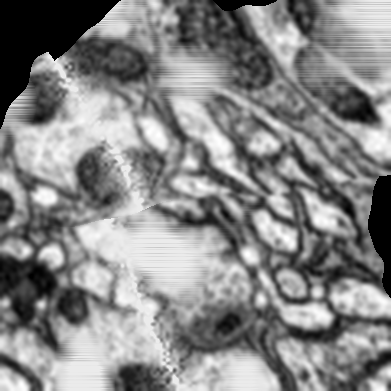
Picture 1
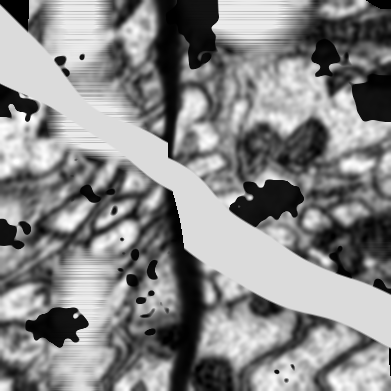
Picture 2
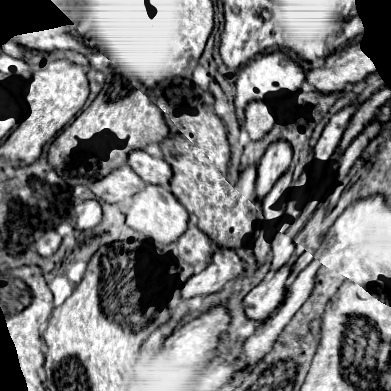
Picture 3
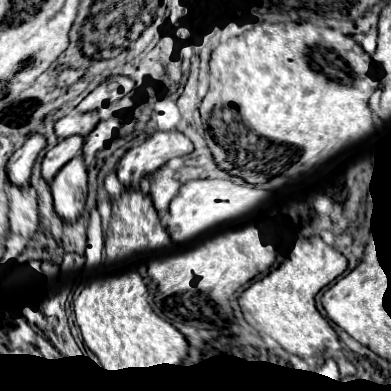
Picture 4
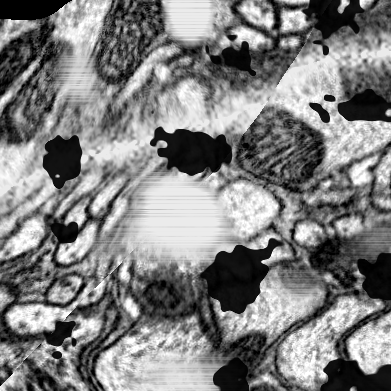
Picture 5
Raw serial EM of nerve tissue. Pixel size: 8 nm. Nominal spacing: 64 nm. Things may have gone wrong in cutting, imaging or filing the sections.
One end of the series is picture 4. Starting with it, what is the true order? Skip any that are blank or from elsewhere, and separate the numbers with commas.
4, 2, 1, 5, 3

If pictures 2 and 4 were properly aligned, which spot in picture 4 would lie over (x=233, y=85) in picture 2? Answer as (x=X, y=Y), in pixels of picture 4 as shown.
(x=197, y=62)

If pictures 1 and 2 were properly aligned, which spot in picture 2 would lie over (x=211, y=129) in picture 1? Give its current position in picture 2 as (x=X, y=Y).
(x=184, y=114)

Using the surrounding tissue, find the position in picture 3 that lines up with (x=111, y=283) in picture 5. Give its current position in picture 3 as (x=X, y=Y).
(x=233, y=99)

